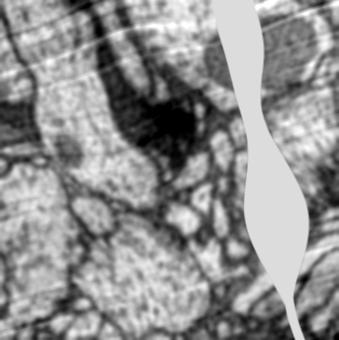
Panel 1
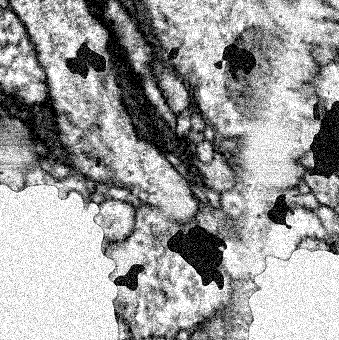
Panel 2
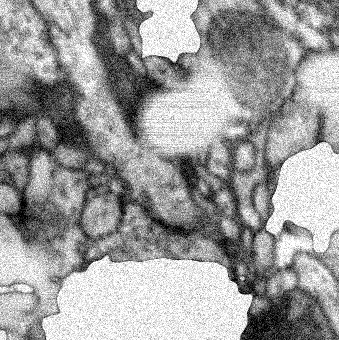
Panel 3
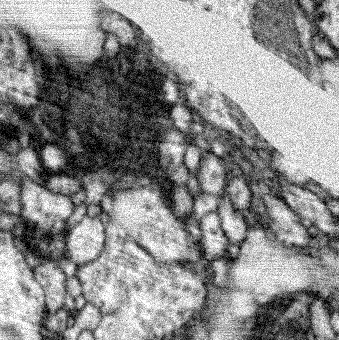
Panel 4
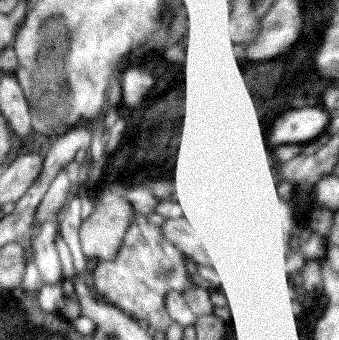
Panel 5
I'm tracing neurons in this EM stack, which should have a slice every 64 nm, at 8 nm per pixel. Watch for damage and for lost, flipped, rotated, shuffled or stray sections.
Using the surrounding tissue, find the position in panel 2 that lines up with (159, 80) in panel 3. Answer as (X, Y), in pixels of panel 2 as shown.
(165, 96)

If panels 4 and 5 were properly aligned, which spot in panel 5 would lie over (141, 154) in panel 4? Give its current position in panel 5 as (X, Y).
(128, 152)

